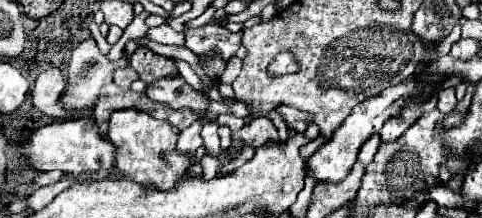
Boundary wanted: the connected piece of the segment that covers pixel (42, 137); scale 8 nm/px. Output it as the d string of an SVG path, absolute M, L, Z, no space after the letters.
M89 116L77 120L59 120L35 130L27 146L23 148L23 154L29 158L29 164L35 170L41 172L61 170L65 174L71 174L73 178L77 178L83 172L99 172L115 168L115 144L99 134L95 118Z

